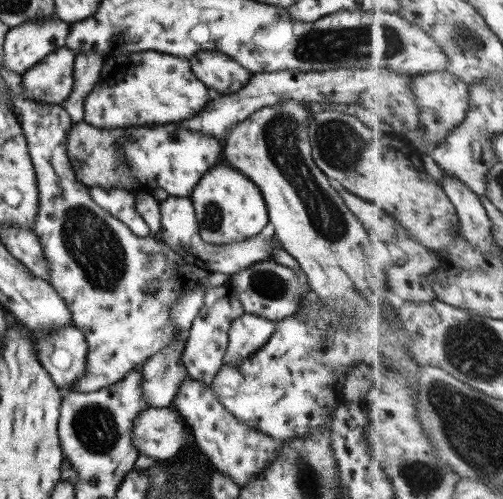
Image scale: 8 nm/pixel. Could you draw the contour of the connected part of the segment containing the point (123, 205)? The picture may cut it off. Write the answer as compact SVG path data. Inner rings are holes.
M93 185L87 188L92 201L106 210L111 216L119 219L138 237L150 235L149 227L142 216L134 209L135 192L116 188Z

